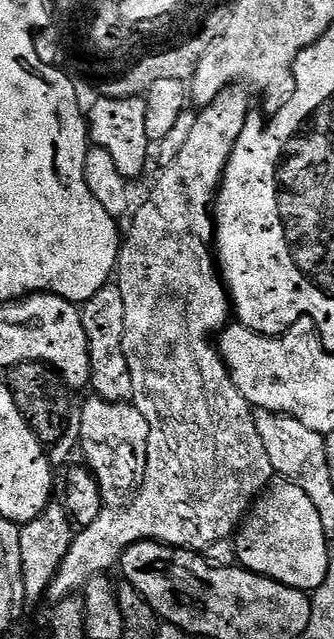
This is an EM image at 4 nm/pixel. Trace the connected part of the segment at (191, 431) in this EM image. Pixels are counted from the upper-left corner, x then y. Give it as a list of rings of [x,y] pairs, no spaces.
[[[242,86],[225,88],[212,103],[205,105],[197,113],[196,124],[188,137],[188,142],[181,146],[180,154],[159,171],[158,181],[155,182],[154,189],[150,192],[150,197],[147,200],[145,197],[139,203],[138,209],[134,211],[133,217],[129,221],[129,224],[131,223],[130,229],[127,232],[125,229],[124,239],[121,241],[118,249],[116,283],[120,294],[124,298],[124,342],[122,345],[124,346],[126,370],[134,391],[132,403],[134,407],[140,410],[140,414],[144,414],[144,418],[150,427],[146,477],[142,483],[142,489],[138,491],[138,496],[131,504],[126,505],[121,510],[103,510],[100,518],[96,518],[96,522],[92,522],[88,527],[81,529],[75,535],[74,540],[71,542],[71,548],[63,559],[57,576],[51,582],[48,593],[51,601],[66,600],[69,596],[81,593],[85,589],[86,583],[92,577],[109,573],[111,571],[109,568],[113,564],[115,567],[121,561],[122,555],[133,544],[138,544],[141,540],[156,540],[160,544],[169,544],[175,548],[202,550],[205,549],[207,544],[233,537],[246,513],[250,511],[254,501],[266,491],[268,485],[275,479],[276,473],[270,461],[270,455],[260,438],[260,434],[256,430],[256,422],[254,421],[255,409],[244,398],[244,394],[240,394],[240,390],[236,390],[236,386],[230,380],[230,371],[226,369],[226,364],[221,356],[218,355],[217,347],[211,343],[212,337],[226,327],[232,316],[230,298],[219,269],[216,267],[216,252],[212,247],[216,240],[216,220],[212,215],[212,209],[215,207],[218,190],[222,186],[222,175],[226,173],[226,167],[230,161],[234,143],[240,138],[240,134],[244,130],[247,119],[252,112],[246,92],[247,89]]]

